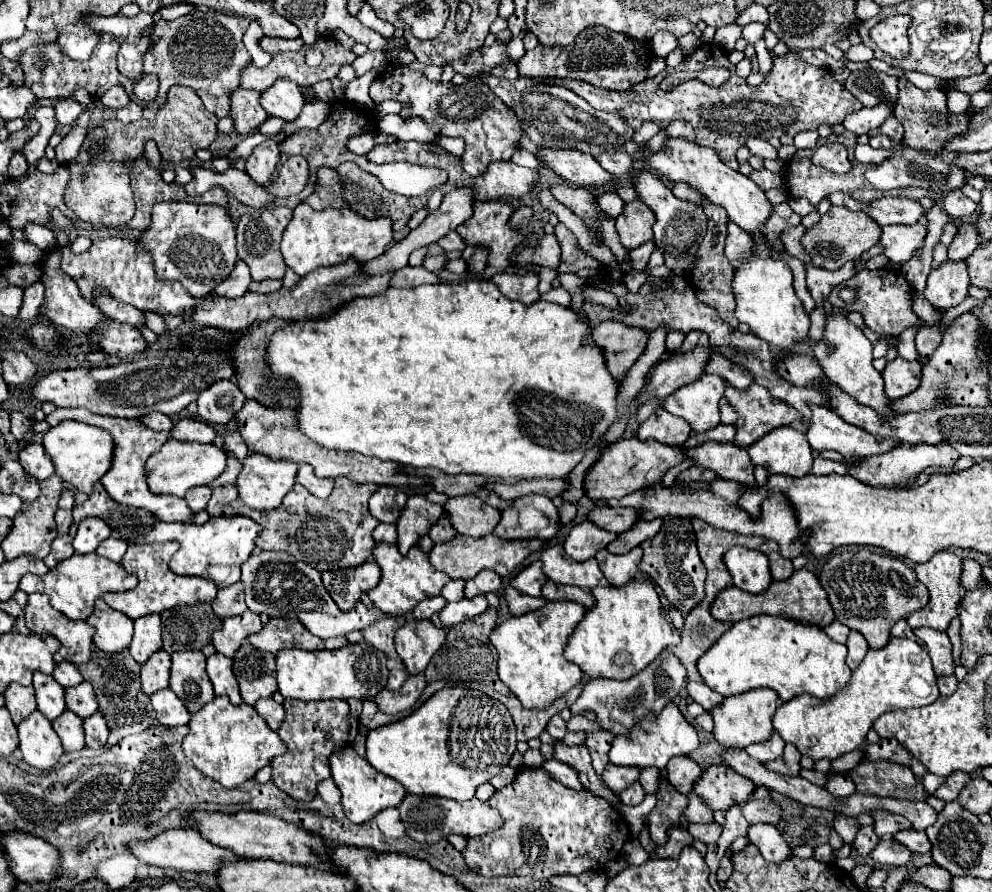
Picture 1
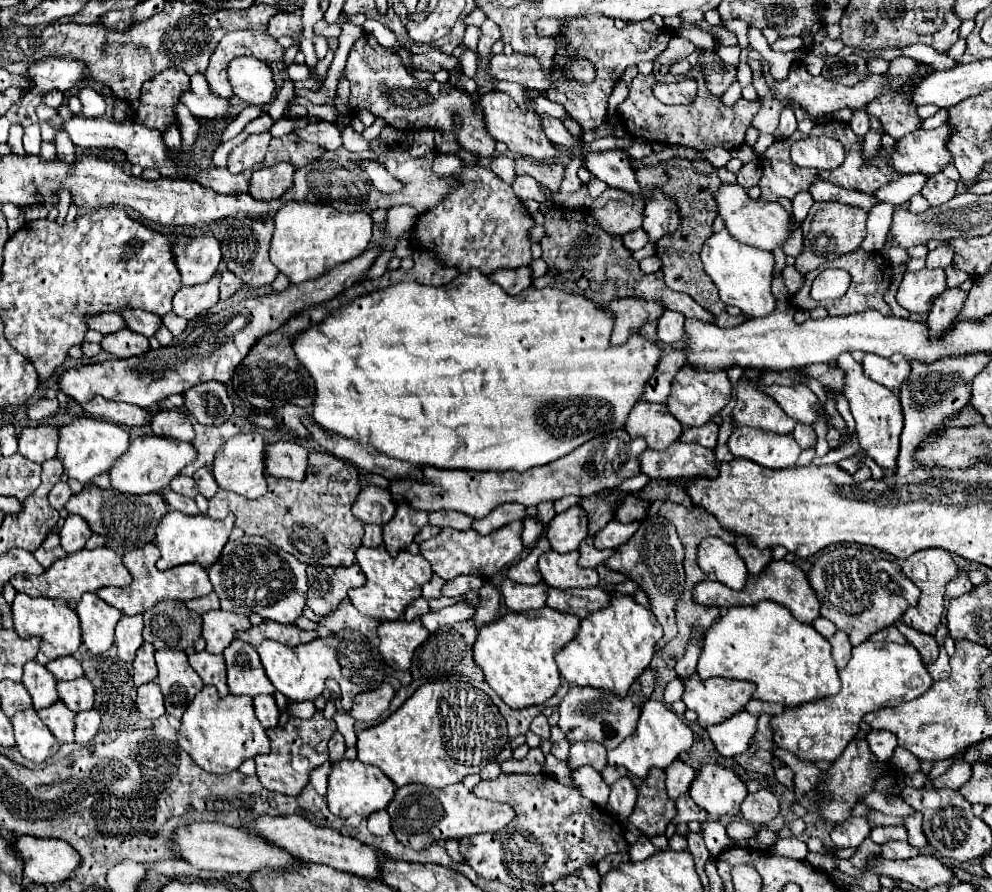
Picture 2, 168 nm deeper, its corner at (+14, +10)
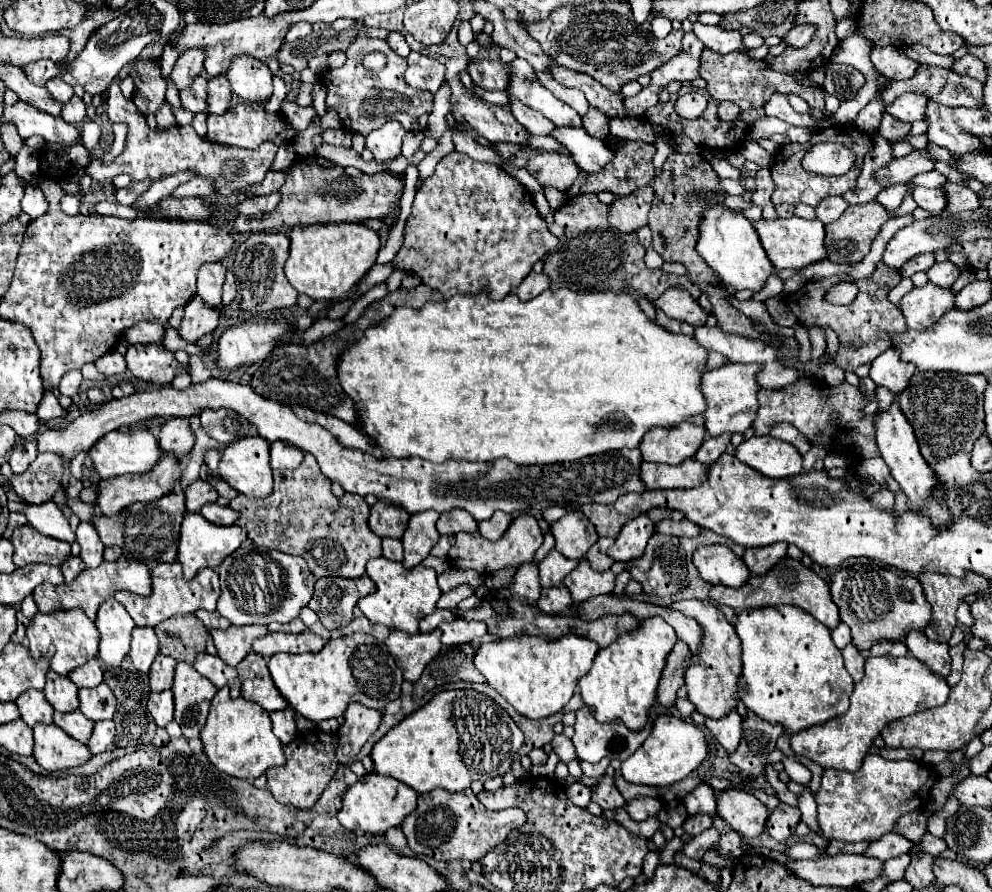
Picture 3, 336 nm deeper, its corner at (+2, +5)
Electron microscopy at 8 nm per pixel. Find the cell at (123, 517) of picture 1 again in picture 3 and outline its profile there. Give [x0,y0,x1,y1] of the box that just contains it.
[92,493,186,569]

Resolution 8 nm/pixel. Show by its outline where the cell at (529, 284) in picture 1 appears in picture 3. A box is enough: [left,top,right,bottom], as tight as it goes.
[514,271,550,301]

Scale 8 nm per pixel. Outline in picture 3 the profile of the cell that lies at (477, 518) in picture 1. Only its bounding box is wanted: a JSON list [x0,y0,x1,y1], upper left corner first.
[436,509,478,535]

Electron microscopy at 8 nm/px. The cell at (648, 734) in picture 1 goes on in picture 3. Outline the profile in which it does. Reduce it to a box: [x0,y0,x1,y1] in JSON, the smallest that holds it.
[622,713,708,787]

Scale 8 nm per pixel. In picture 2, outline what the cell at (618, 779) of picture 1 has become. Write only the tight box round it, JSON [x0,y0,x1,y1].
[570,742,606,772]

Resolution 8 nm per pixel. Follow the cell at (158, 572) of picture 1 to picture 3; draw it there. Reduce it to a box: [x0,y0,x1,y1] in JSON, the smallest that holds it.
[114,563,220,627]

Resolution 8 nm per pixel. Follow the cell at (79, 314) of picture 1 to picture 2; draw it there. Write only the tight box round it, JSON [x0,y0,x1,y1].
[84,312,124,334]

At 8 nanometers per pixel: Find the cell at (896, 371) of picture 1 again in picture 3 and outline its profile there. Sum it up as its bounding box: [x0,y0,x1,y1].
[870,347,916,395]

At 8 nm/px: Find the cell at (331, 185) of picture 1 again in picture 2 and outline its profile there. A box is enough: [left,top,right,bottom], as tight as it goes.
[250,162,296,202]

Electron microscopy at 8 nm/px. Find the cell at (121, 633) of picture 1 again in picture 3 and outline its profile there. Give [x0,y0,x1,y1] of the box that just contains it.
[96,597,134,667]

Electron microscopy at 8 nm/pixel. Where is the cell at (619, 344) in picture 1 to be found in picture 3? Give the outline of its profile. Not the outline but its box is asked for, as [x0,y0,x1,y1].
[654,287,710,325]

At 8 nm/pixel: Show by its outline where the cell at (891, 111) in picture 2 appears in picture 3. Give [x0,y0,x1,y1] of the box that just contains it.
[878,115,910,143]

